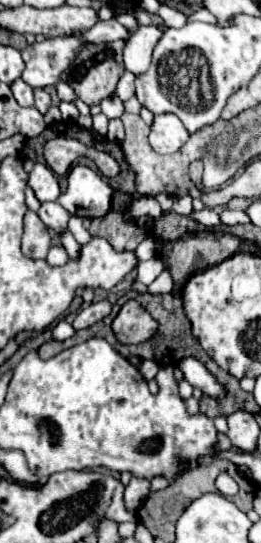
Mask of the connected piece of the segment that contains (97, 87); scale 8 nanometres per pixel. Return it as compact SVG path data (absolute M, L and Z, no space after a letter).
M116 41L116 43L84 43L84 47L78 51L76 59L60 75L60 79L66 81L74 89L76 97L82 99L86 105L100 103L104 97L114 95L116 83L124 73L122 59L118 57L118 49L122 49L122 47L124 47L122 41Z

